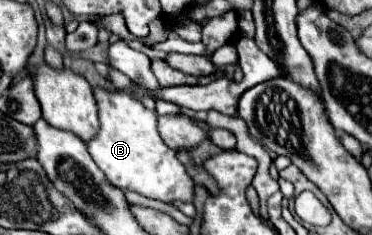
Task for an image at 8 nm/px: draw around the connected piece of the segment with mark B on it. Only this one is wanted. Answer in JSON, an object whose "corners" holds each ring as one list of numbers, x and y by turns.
{"corners":[[93,87,93,95,99,107,99,131,97,135,87,143,89,155,97,163,97,167,105,173,105,177,119,189,131,189,145,197,157,199,157,201,191,201,193,197,193,179,187,175,185,167,175,157,175,151,165,147,163,139,157,133,157,113,153,109,143,107,135,97,131,97,125,91,109,91,103,87]]}

